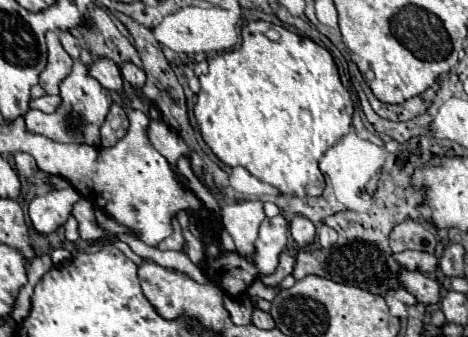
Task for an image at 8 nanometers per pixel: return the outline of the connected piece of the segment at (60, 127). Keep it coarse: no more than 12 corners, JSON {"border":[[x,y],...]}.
{"border":[[77,60],[53,114],[25,126],[57,142],[99,144],[109,112],[103,86]]}

